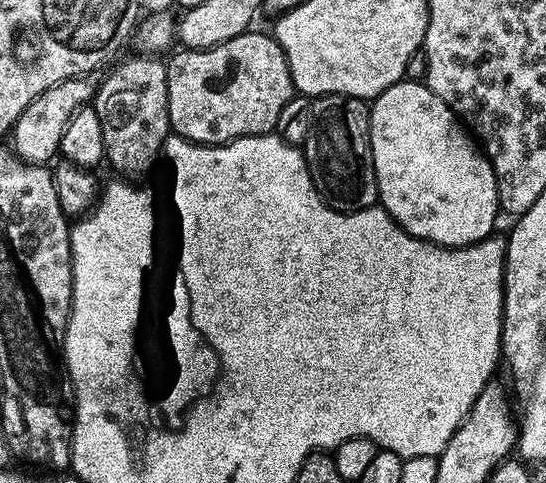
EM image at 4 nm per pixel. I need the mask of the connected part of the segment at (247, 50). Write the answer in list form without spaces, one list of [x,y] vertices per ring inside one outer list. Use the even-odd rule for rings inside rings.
[[[248,29],[243,32],[242,35],[238,35],[237,37],[233,37],[229,41],[221,41],[217,45],[213,45],[212,47],[207,47],[203,51],[189,51],[186,49],[179,49],[179,52],[176,53],[175,56],[172,57],[171,60],[166,60],[165,66],[167,68],[167,121],[170,127],[170,130],[174,132],[178,138],[181,139],[189,139],[193,143],[202,143],[204,145],[218,145],[220,143],[229,143],[232,139],[241,136],[241,135],[265,135],[276,130],[275,126],[279,123],[279,114],[283,111],[283,106],[286,105],[287,102],[290,101],[291,95],[294,96],[296,94],[296,90],[294,85],[291,83],[291,74],[287,71],[287,59],[283,55],[283,50],[279,47],[279,42],[275,38],[273,38],[270,34],[262,35],[261,32],[255,31],[256,29]]]

